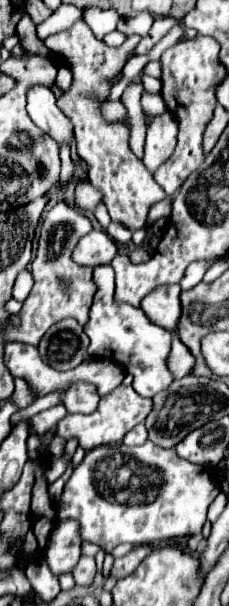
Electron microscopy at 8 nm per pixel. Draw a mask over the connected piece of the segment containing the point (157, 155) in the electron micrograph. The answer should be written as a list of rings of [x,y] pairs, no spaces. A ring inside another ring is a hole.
[[[170,113],[156,115],[148,121],[148,135],[142,162],[152,173],[172,155],[176,147],[176,133],[176,121]]]

